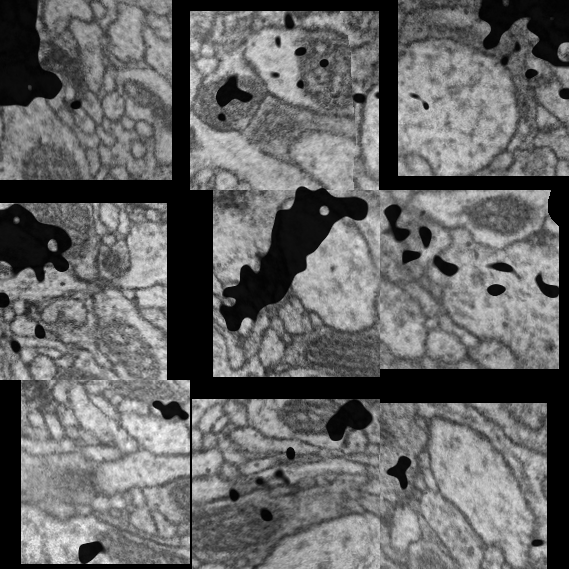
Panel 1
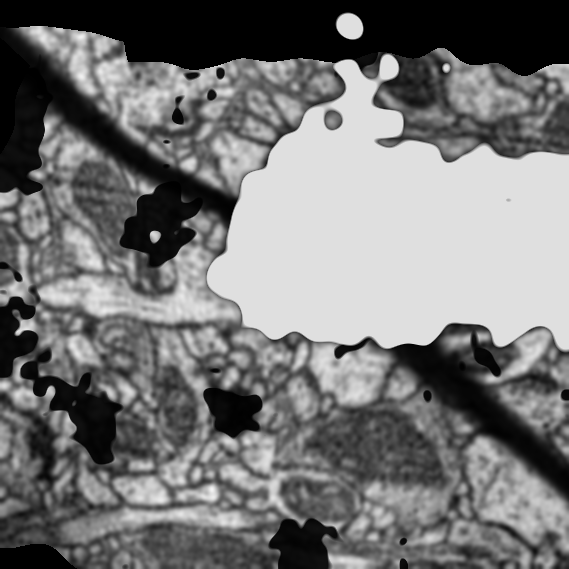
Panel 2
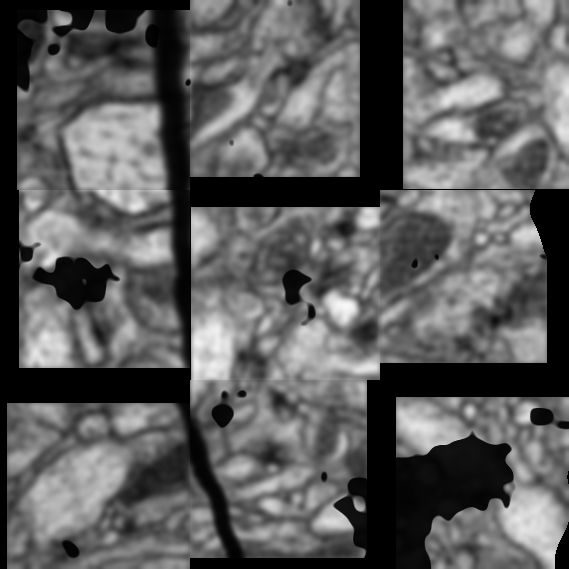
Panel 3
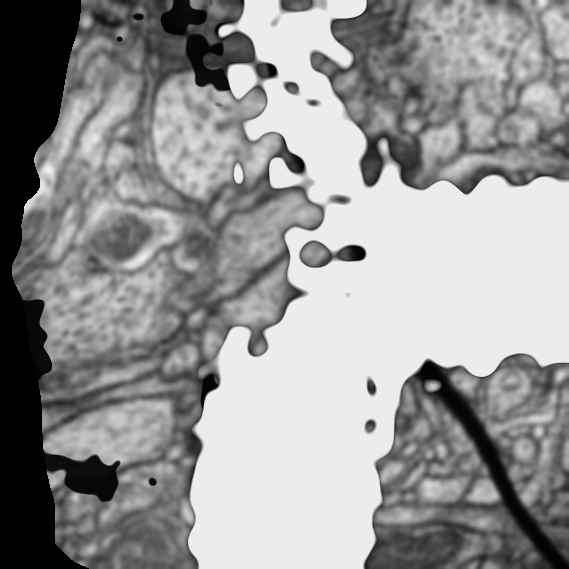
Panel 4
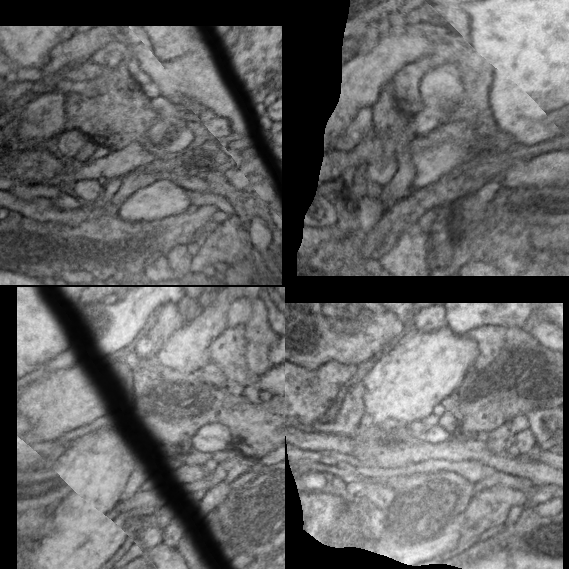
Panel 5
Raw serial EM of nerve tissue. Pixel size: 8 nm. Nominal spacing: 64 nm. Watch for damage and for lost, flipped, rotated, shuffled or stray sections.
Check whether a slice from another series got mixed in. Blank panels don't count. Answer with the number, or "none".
none

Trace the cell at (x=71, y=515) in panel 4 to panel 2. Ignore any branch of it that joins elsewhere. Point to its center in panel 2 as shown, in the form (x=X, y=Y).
(x=545, y=559)

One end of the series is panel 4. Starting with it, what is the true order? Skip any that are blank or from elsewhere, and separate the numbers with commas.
4, 1, 2, 3, 5

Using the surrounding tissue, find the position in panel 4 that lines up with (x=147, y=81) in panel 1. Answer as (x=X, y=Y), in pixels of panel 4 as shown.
(x=463, y=166)

